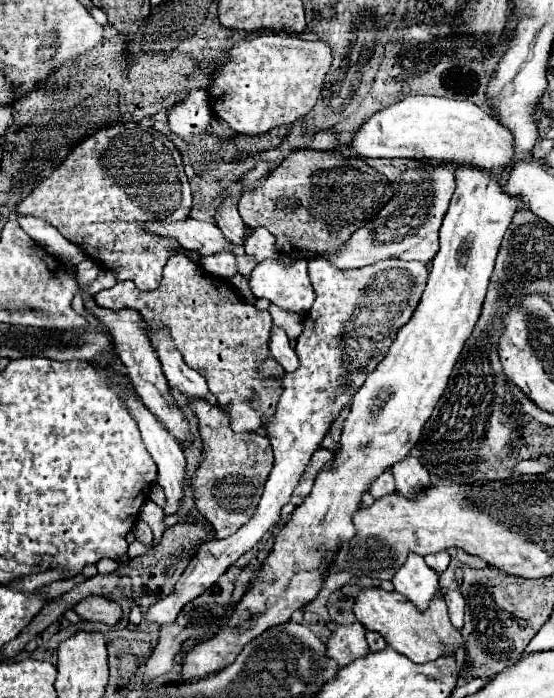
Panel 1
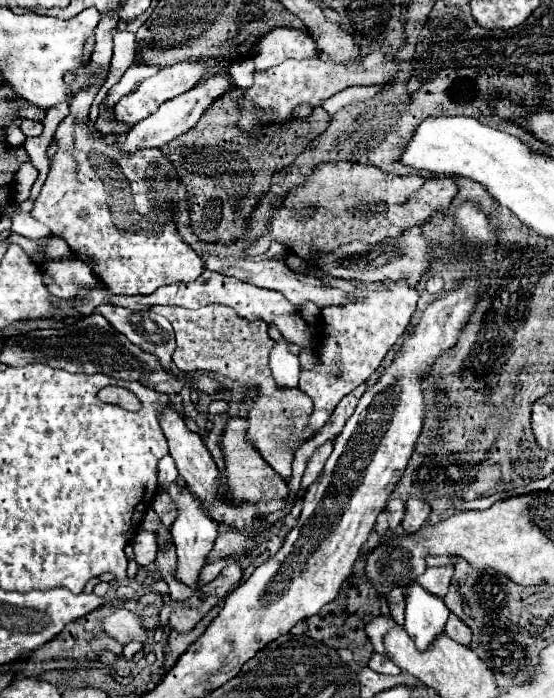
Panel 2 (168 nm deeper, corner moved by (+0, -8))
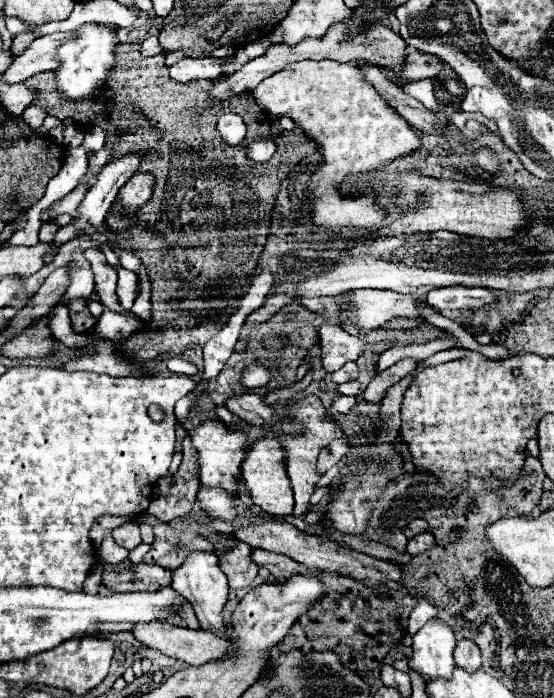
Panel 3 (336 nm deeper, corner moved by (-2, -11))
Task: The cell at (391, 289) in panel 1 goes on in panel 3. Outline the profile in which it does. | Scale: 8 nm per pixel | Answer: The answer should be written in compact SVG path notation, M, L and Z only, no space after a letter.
M339 395L333 405L331 405L331 413L329 413L329 419L335 419L337 413L349 413L351 407L355 405L357 401L353 397L345 397L345 395Z

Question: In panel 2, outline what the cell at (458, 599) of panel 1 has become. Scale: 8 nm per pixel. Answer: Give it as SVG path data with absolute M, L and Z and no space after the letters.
M453 612L449 614L445 632L447 632L453 640L459 640L459 644L469 646L469 642L471 642L471 628L469 628L461 618L457 618Z

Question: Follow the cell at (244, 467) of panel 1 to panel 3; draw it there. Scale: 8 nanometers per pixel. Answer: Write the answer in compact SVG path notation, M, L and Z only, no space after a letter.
M263 437L253 443L247 459L243 461L241 473L245 485L253 497L253 503L269 515L291 515L293 513L293 491L285 471L285 449L277 437Z

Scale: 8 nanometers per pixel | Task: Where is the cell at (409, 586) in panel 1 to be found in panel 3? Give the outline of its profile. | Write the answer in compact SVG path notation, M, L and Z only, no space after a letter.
M431 619L417 635L413 635L411 669L417 671L425 681L451 679L455 671L453 649L457 639L445 623Z

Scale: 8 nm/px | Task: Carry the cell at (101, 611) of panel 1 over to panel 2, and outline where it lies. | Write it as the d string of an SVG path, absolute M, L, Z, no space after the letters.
M117 608L111 616L103 618L103 630L109 638L117 640L119 644L127 644L131 640L139 640L139 642L147 640L147 634L139 616L125 608Z

